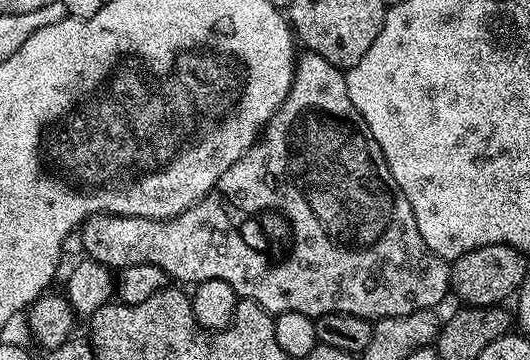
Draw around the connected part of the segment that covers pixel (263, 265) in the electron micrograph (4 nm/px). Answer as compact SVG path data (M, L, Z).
M303 51L298 54L295 62L295 78L291 84L289 95L279 105L279 109L271 117L271 122L263 128L259 135L258 141L252 145L251 150L245 155L241 155L241 159L237 159L237 163L233 163L233 167L229 167L229 171L225 171L225 175L221 175L221 179L215 185L207 196L202 197L193 207L189 207L179 217L171 217L168 221L150 221L144 217L119 217L115 213L100 213L92 215L83 222L81 226L81 234L83 233L83 249L88 258L102 265L106 265L112 271L118 271L125 267L133 267L137 263L153 263L153 267L161 267L161 271L165 271L168 278L175 283L183 283L179 281L191 281L190 283L198 283L208 281L209 279L221 279L225 283L229 283L229 287L233 287L233 291L239 294L240 298L248 301L256 301L266 313L277 314L285 311L301 311L301 315L309 315L316 318L321 315L329 315L330 313L344 313L345 315L357 315L364 317L366 321L372 323L381 317L392 317L393 315L409 315L413 311L421 311L422 309L434 310L435 305L442 303L446 297L449 297L451 287L451 265L442 257L438 257L434 251L425 243L425 239L421 239L421 231L417 231L417 219L413 219L413 207L409 207L409 199L405 199L405 195L401 191L401 187L397 187L397 183L393 179L393 175L389 171L389 167L385 163L385 155L381 151L381 147L377 147L377 139L373 139L373 135L369 131L369 127L361 119L361 115L357 111L357 107L353 107L353 99L349 99L349 87L347 86L347 78L344 70L338 69L333 63L329 63L325 59L321 59L321 55L310 51Z

